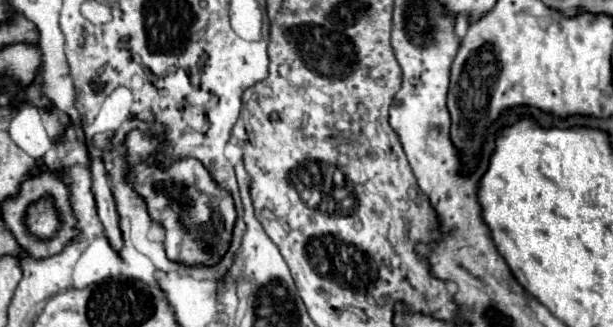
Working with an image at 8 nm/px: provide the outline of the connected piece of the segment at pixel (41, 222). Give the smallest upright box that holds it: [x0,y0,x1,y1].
[27,198,59,240]

